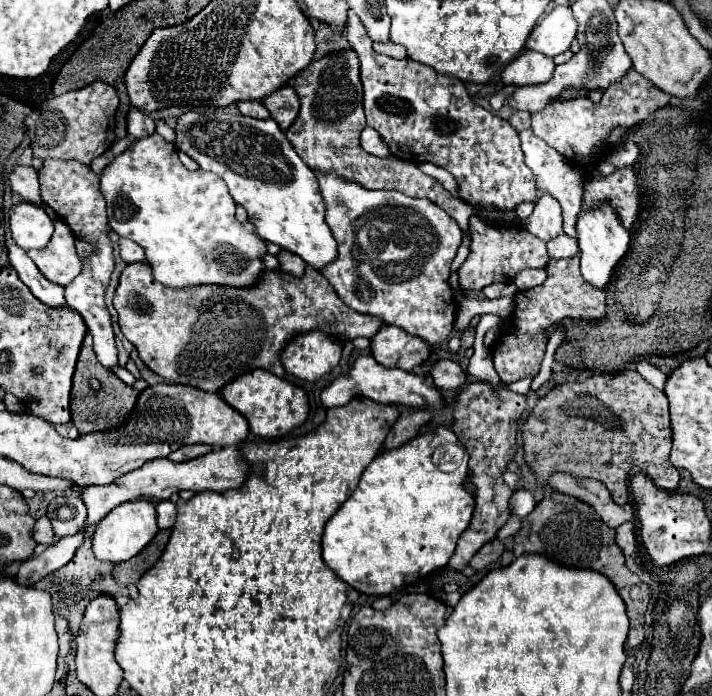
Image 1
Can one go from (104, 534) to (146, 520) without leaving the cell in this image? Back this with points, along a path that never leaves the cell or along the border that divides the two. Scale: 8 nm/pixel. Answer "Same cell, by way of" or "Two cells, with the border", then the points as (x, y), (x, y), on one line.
Same cell, by way of (125, 526)

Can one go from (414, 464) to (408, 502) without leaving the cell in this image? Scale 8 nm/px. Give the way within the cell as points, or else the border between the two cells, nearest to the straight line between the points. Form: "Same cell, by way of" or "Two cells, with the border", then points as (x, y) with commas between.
Same cell, by way of (395, 478), (406, 502)

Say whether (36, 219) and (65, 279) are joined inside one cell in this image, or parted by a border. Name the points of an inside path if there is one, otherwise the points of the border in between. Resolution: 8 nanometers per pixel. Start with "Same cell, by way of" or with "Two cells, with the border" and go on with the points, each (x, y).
Two cells, with the border (27, 251), (42, 249), (43, 247), (46, 247), (50, 243), (52, 234), (54, 233), (56, 222)

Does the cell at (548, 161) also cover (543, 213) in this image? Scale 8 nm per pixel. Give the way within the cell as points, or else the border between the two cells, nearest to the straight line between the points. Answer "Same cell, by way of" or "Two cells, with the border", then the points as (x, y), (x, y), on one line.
Two cells, with the border (540, 194), (550, 193), (552, 196), (554, 196), (554, 198), (556, 198), (556, 200), (558, 200), (559, 205), (562, 209), (563, 233)

